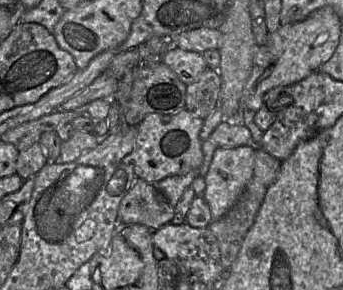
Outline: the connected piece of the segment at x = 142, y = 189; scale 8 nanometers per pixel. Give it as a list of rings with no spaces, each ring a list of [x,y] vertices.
[[[139,177],[122,199],[118,211],[121,223],[145,225],[152,231],[171,223],[174,215],[174,207],[155,185]]]

